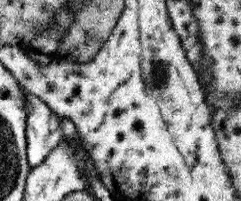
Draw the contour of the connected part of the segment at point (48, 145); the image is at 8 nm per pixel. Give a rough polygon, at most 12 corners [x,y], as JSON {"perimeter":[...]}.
{"perimeter":[[25,91],[26,156],[41,165],[64,139],[61,118]]}

